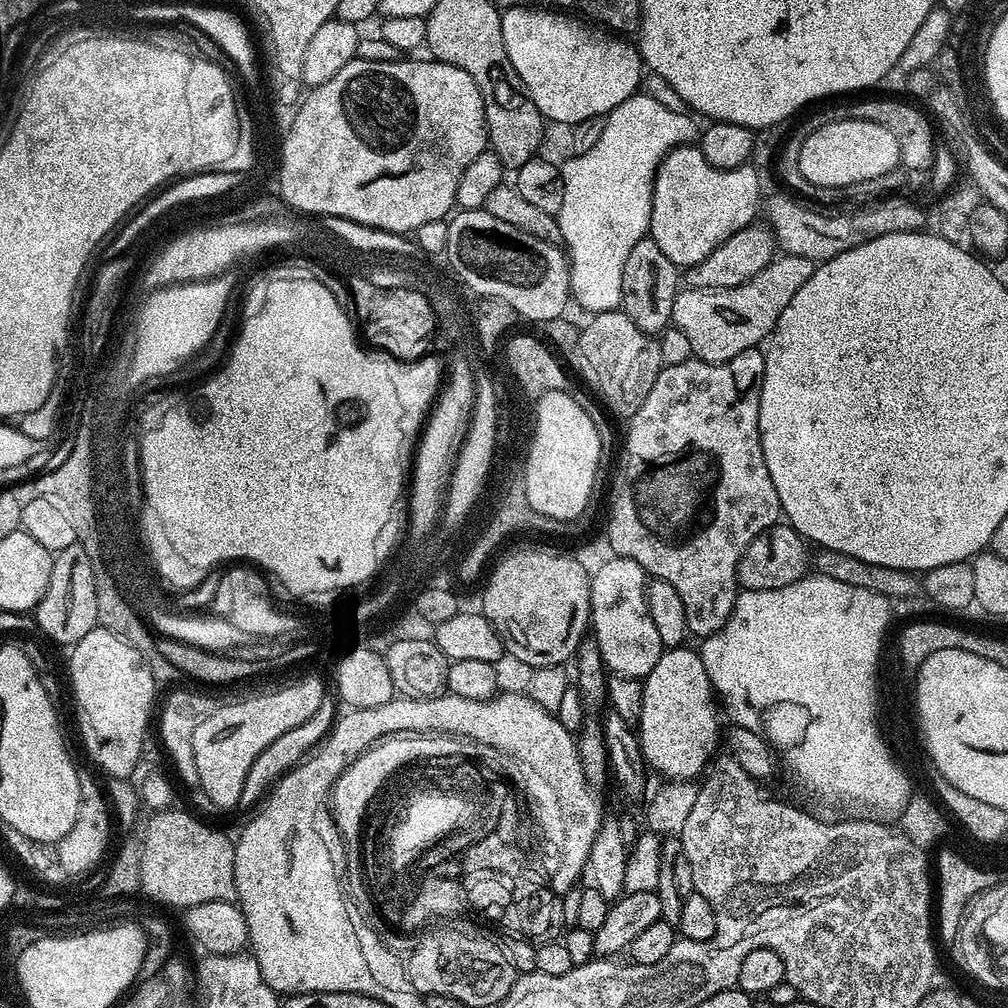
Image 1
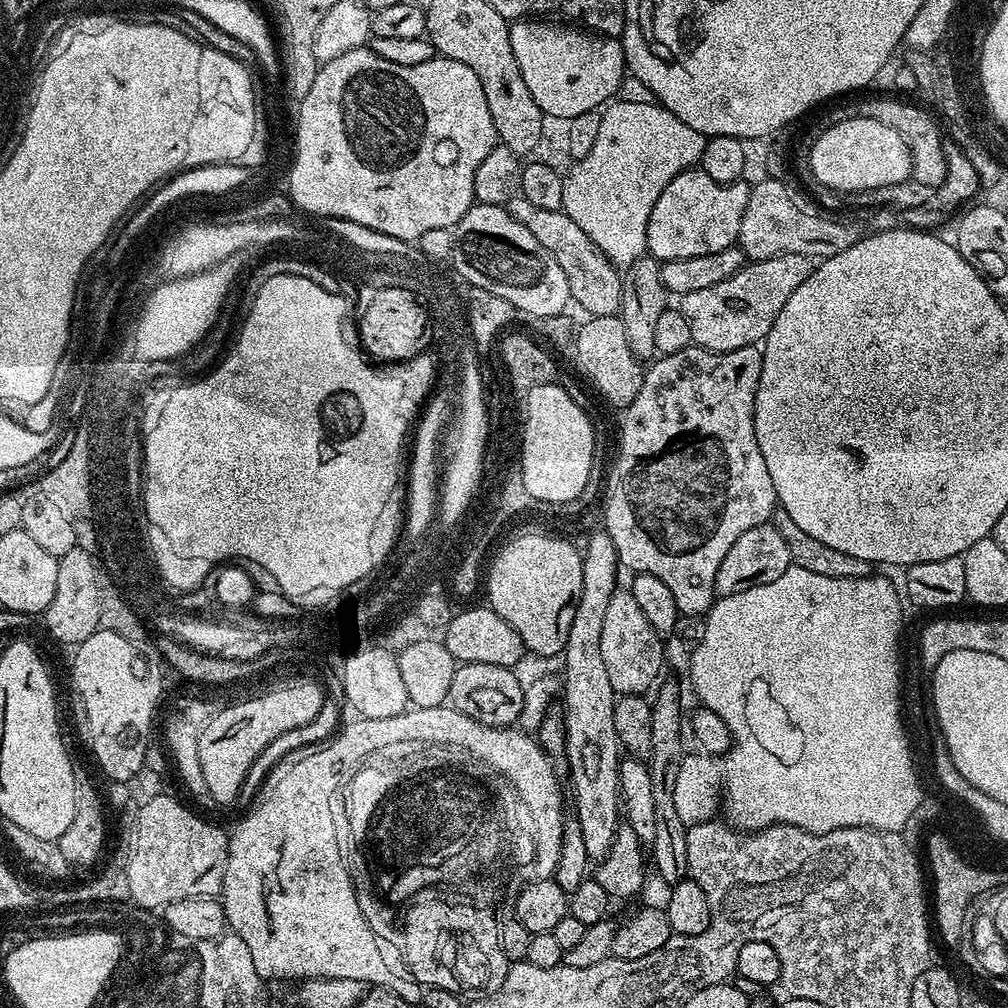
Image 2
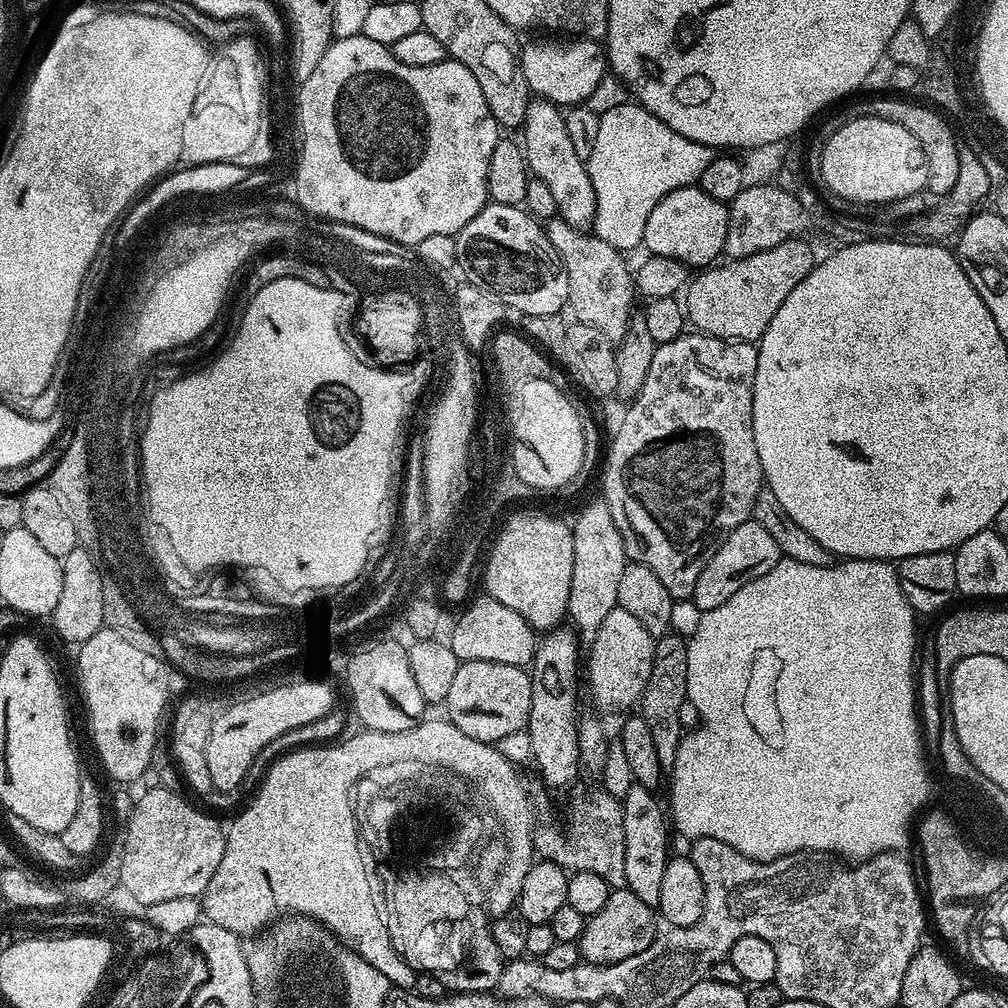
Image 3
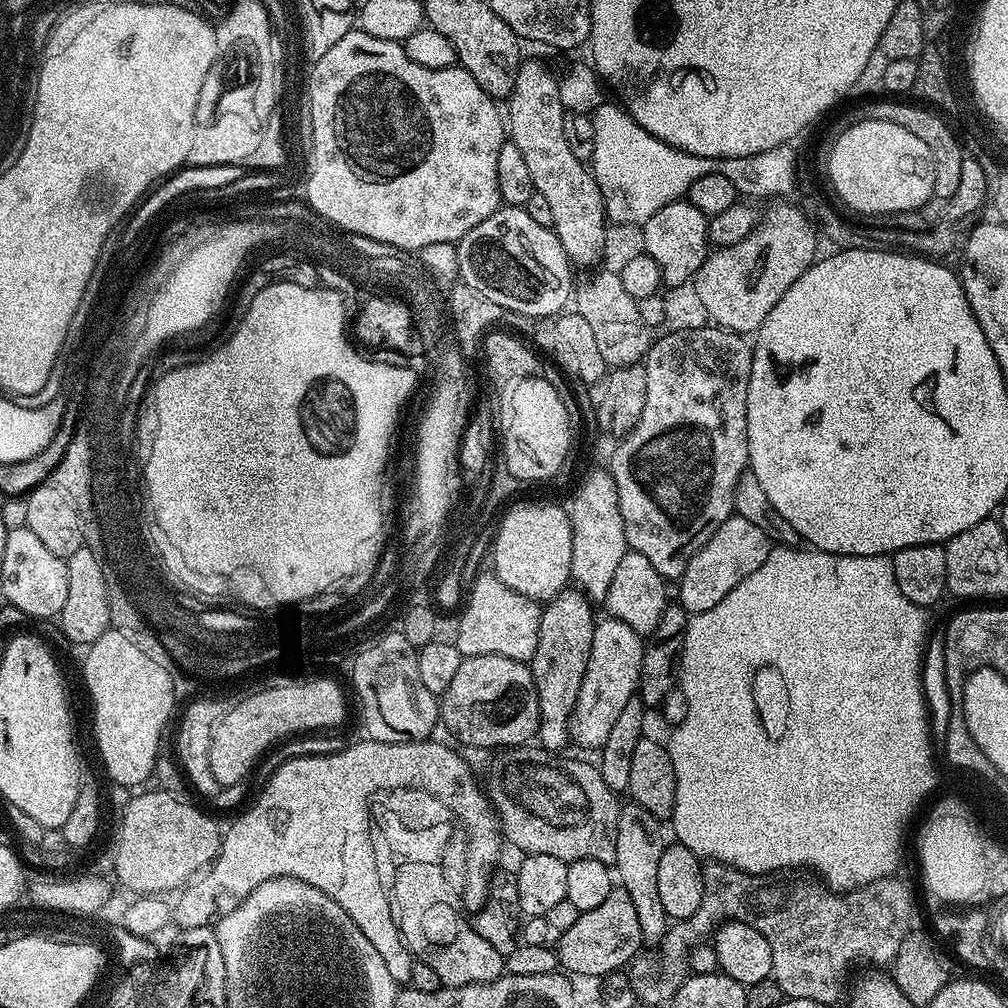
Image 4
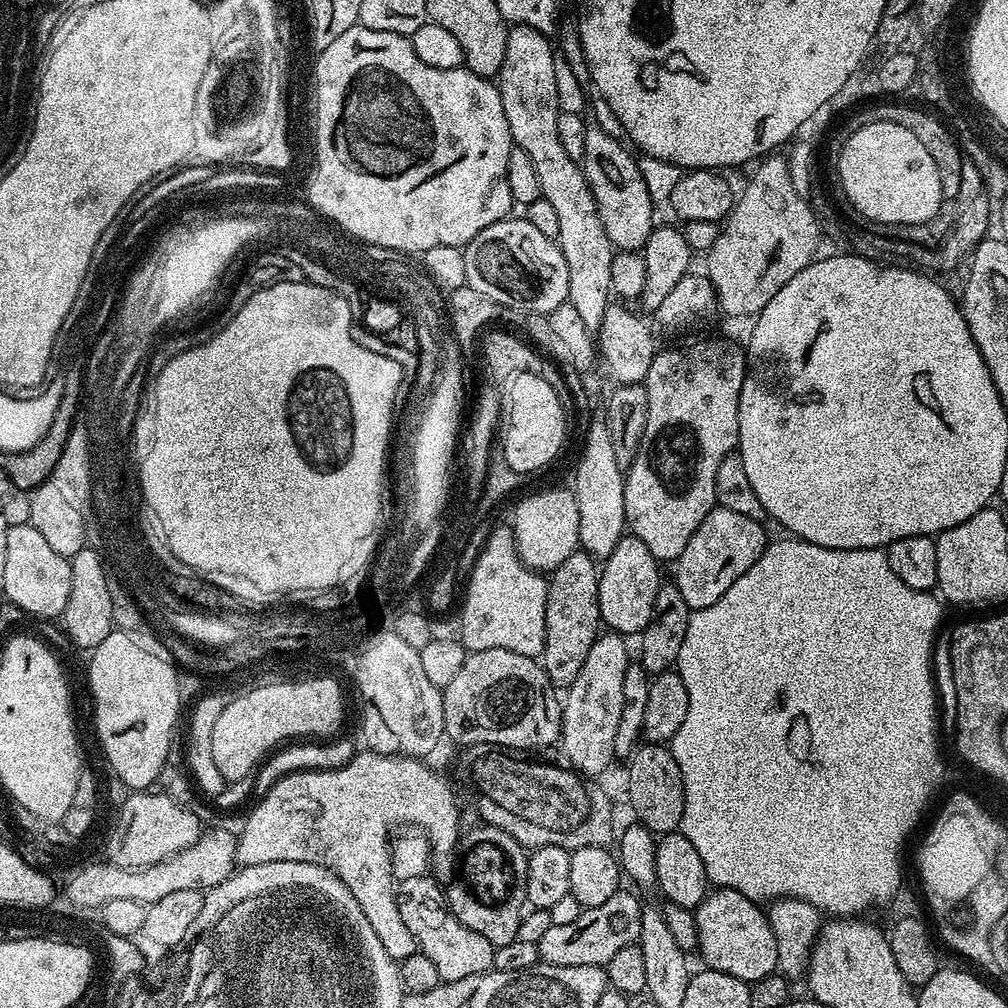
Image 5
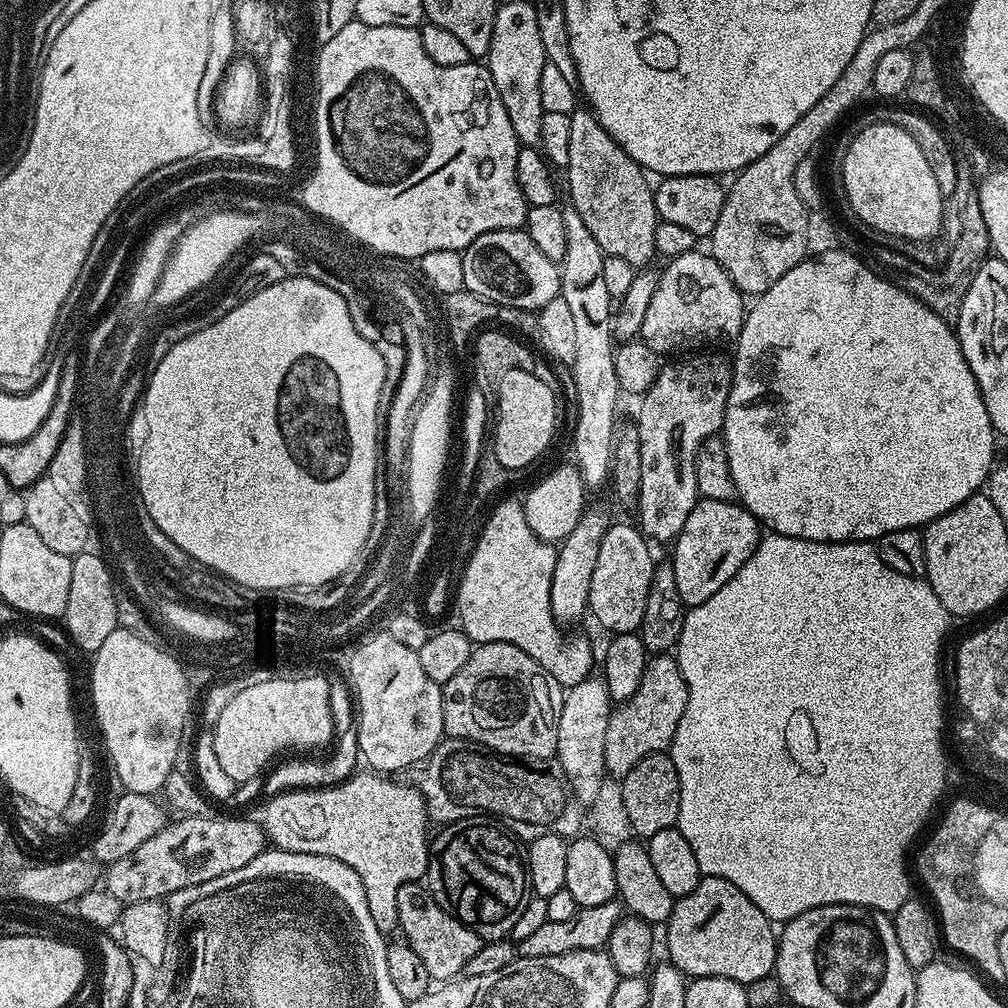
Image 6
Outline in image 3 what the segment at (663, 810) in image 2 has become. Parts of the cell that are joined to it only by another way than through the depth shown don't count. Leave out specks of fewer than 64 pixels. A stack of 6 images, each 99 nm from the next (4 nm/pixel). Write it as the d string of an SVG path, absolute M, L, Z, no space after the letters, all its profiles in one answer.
M669 634L657 639L654 656L654 670L650 670L650 682L638 701L639 715L643 716L646 726L650 726L650 735L658 750L658 762L661 769L670 770L674 758L678 758L678 746L686 729L679 717L684 700L688 699L686 690L686 650L688 641L682 635Z

